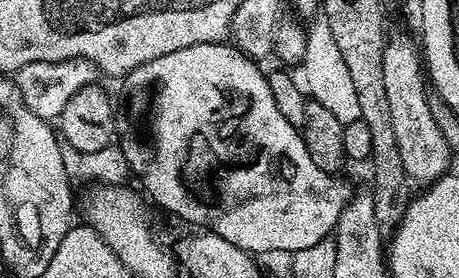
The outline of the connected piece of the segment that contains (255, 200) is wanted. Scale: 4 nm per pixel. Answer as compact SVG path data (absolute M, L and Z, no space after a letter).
M207 42L206 44L194 44L190 48L178 48L178 52L166 52L166 56L158 56L154 60L150 60L146 64L142 64L138 68L134 68L134 72L130 72L126 75L126 83L128 82L128 122L132 126L128 126L119 131L118 145L120 151L126 156L128 161L129 171L133 175L136 174L140 177L140 182L144 185L143 193L153 198L160 206L165 206L170 213L176 218L181 218L184 222L197 222L197 227L203 228L205 231L222 236L222 240L230 240L230 244L234 244L234 248L242 248L248 254L253 256L261 256L260 254L276 254L281 250L282 253L287 256L292 256L297 250L312 248L320 241L327 239L329 235L335 231L338 224L338 216L342 216L342 208L346 208L348 199L353 197L354 190L351 190L346 183L340 179L340 176L336 174L327 174L322 168L318 168L318 164L314 164L314 160L310 160L310 152L306 152L306 144L304 143L304 135L294 124L290 124L286 120L286 116L282 116L282 112L278 112L278 108L274 104L274 96L270 93L270 84L268 83L268 75L262 69L259 70L257 63L253 59L249 58L240 49L237 49L235 45L225 44L224 42Z

